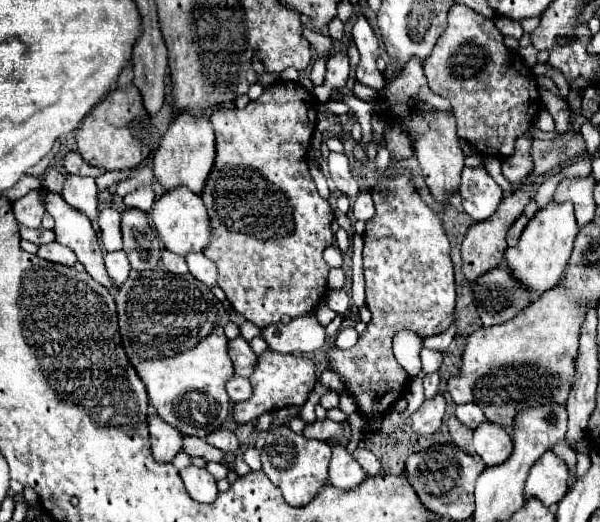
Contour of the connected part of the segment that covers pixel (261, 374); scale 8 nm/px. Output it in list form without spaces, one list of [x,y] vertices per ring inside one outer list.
[[[268,349],[258,357],[256,369],[250,377],[252,397],[236,403],[232,409],[232,417],[238,425],[246,425],[256,421],[262,413],[270,413],[292,405],[300,407],[306,403],[310,391],[314,389],[314,383],[316,383],[316,375],[314,375],[314,363],[310,359],[296,359],[294,355],[282,355]]]

